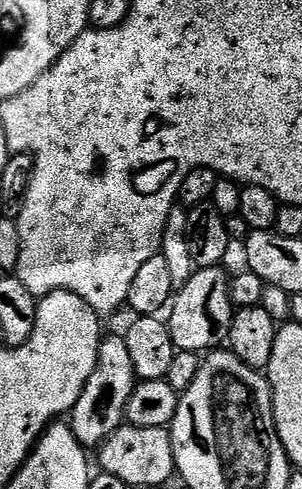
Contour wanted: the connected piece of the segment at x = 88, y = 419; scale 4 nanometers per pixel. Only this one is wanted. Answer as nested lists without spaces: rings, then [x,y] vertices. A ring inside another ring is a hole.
[[[105,336],[98,347],[98,363],[70,414],[72,430],[81,445],[99,447],[113,431],[125,424],[126,403],[130,399],[132,388],[137,384],[134,363],[130,359],[130,351],[126,348],[123,336]]]

